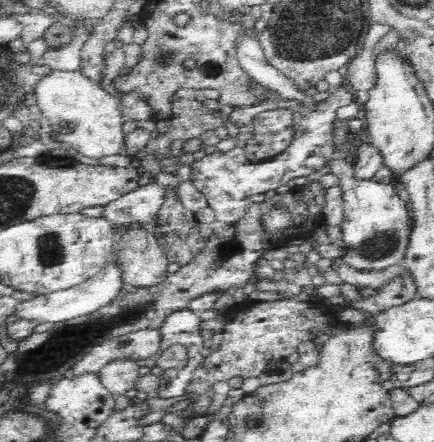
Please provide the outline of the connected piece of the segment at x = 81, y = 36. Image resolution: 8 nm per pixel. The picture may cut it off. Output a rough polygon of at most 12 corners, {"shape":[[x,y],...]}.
{"shape":[[73,19],[71,42],[48,47],[43,64],[51,71],[81,71],[88,33]]}

